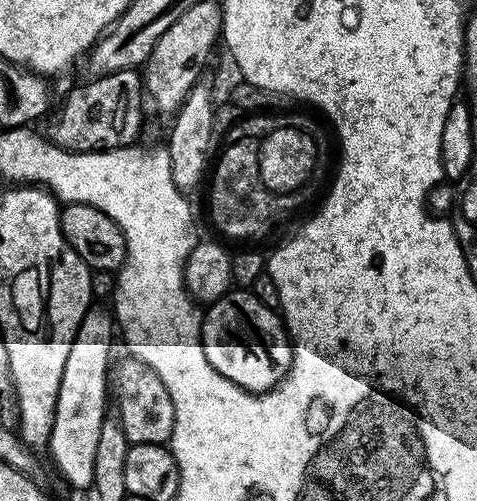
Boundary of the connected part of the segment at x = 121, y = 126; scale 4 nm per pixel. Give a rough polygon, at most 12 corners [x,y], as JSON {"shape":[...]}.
{"shape":[[97,75],[64,100],[50,139],[71,152],[137,143],[142,76]]}

